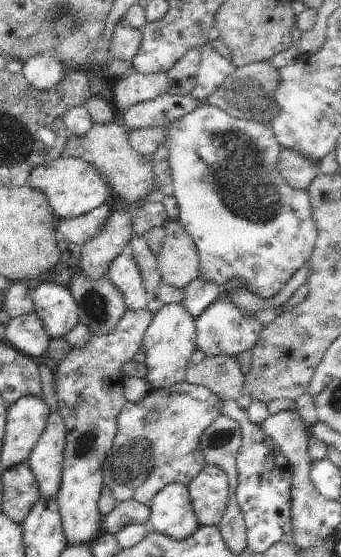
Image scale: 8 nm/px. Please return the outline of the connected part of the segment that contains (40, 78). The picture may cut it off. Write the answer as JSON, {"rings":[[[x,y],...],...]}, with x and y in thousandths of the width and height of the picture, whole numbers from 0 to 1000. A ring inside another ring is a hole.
{"rings":[[[123,97],[67,113],[62,131],[88,156],[111,163],[147,163],[188,145],[194,127],[196,117],[164,110],[152,101]]]}

